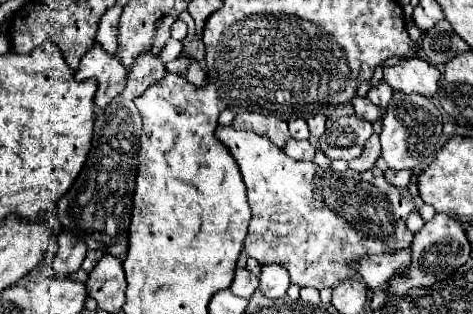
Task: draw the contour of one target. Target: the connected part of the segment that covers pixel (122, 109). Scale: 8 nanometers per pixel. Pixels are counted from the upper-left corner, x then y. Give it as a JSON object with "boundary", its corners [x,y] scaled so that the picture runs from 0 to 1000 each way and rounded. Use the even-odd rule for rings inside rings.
{"boundary":[[[302,162],[290,175],[281,207],[268,220],[268,271],[256,303],[247,303],[235,334],[222,347],[222,360],[201,385],[201,424],[192,449],[192,481],[184,494],[184,513],[163,557],[150,602],[125,634],[121,646],[121,691],[129,704],[129,723],[150,736],[159,755],[171,755],[188,793],[209,793],[218,806],[235,806],[243,818],[260,818],[268,793],[268,729],[273,729],[273,691],[281,659],[281,564],[290,538],[290,449],[298,436],[298,366],[290,360],[290,341],[281,334],[281,309],[298,303],[315,271],[332,264],[340,245],[349,245],[345,201],[323,182],[319,162]]]}

